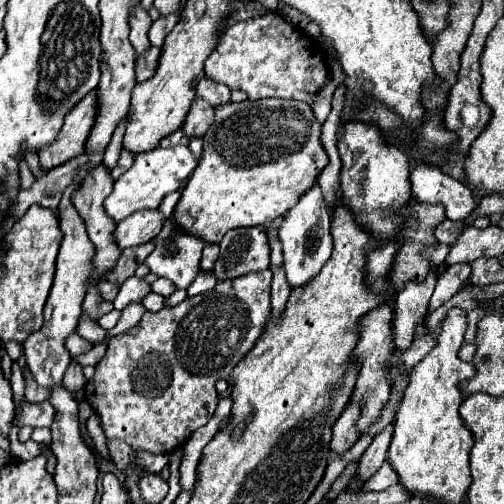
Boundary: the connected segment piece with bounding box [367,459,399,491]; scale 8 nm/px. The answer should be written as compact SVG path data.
M389 459L381 465L381 469L369 479L369 483L367 483L367 491L381 491L381 489L387 489L387 487L391 487L391 485L395 485L395 483L399 483L399 475L397 475L397 471L391 467L391 463L389 463Z

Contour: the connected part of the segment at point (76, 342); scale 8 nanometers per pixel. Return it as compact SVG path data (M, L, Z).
M73 333L69 339L67 339L67 349L73 357L79 357L79 355L85 355L87 351L93 349L93 343L89 343L87 339L83 339L81 335Z

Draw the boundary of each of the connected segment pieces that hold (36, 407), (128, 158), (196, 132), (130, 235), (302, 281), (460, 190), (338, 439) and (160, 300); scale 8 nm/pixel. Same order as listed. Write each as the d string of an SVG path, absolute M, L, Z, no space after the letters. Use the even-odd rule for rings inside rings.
M23 399L15 407L15 425L19 429L23 427L51 427L55 409L51 407L49 401L43 403L31 403Z
M121 149L121 155L119 155L119 161L117 165L113 167L113 179L117 179L121 173L125 173L131 165L133 165L133 159L135 159L135 153L131 153L129 149Z
M197 97L197 101L191 105L187 121L181 129L187 137L203 137L213 121L215 121L215 109L211 109L211 105L207 105L207 101Z
M157 209L147 211L147 213L133 213L131 217L127 217L127 221L121 221L115 227L113 239L119 249L149 243L163 227L163 221L165 217Z
M315 185L287 213L285 223L279 229L279 241L283 245L283 257L285 257L283 269L285 269L285 277L291 289L307 285L331 257L333 237L331 237L329 227L331 227L331 215L327 213L327 205L323 205L323 195L319 193L319 187Z
M417 163L411 169L409 177L413 187L413 199L417 203L443 205L445 215L451 221L463 221L477 207L471 189L451 175L443 173L439 167Z
M351 405L335 421L335 425L331 429L331 433L333 433L331 441L333 441L335 453L343 453L343 451L351 449L355 445L355 441L359 439L359 433L355 433L355 417L359 417L359 407Z
M150 292L142 301L142 304L146 310L157 312L165 305L165 297L154 292Z

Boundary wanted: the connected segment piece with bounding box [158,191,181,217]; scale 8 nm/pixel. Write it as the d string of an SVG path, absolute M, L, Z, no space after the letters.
M179 191L168 194L164 197L158 209L166 217L172 216L180 197L181 193Z

